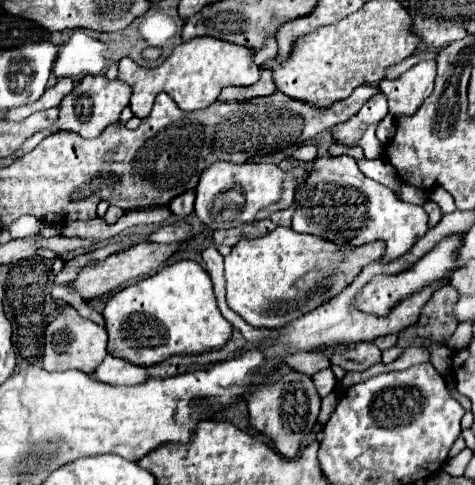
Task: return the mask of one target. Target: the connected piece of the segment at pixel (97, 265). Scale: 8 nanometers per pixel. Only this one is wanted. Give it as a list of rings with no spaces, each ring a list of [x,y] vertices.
[[[137,244],[129,250],[123,250],[123,252],[117,252],[105,260],[91,260],[79,274],[77,278],[71,282],[73,290],[79,292],[79,296],[87,302],[87,300],[93,300],[97,296],[103,296],[111,290],[115,290],[117,286],[137,278],[137,276],[147,276],[149,272],[157,270],[175,250],[179,250],[177,244]]]

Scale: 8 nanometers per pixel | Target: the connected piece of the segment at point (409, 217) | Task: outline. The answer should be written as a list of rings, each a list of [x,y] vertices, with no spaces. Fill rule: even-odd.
[[[349,156],[329,158],[327,172],[325,158],[317,158],[313,172],[309,174],[305,186],[299,188],[295,198],[297,212],[291,224],[293,230],[351,246],[361,246],[371,240],[385,240],[385,260],[403,256],[429,230],[427,212],[421,206],[399,200],[389,188],[363,176],[359,168],[355,168],[355,160]]]

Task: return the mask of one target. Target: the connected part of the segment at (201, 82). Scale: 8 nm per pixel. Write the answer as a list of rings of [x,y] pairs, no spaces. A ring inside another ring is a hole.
[[[197,36],[173,48],[167,60],[157,68],[143,68],[131,58],[121,58],[119,80],[133,88],[129,108],[137,118],[151,112],[153,100],[159,92],[167,92],[181,110],[201,110],[211,106],[225,86],[251,86],[259,80],[259,66],[253,62],[253,50],[241,44],[229,44],[213,36]]]

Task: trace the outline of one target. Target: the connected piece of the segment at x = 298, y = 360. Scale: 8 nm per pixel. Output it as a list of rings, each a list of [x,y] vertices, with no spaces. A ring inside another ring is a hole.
[[[297,352],[297,354],[293,354],[287,362],[289,362],[291,368],[301,370],[301,372],[305,372],[305,374],[309,374],[309,376],[313,376],[315,372],[331,366],[331,364],[329,364],[329,358],[327,358],[325,354],[321,354],[321,352],[303,352],[303,354]]]

